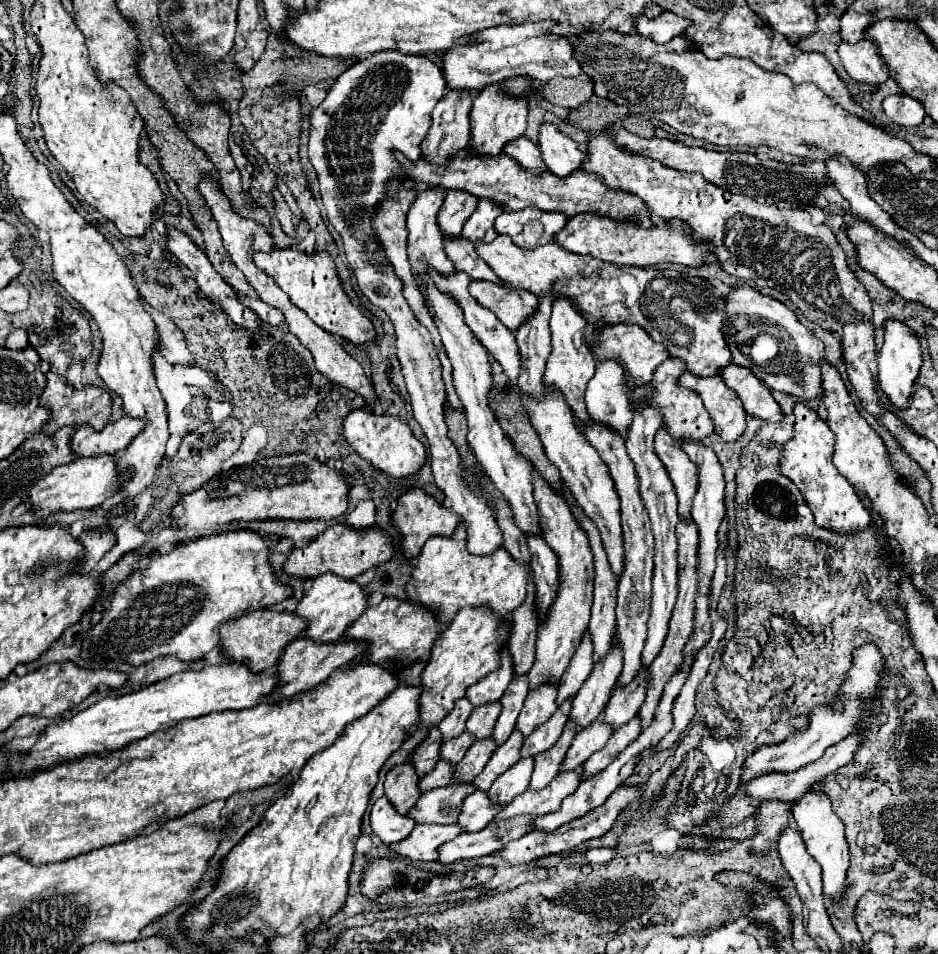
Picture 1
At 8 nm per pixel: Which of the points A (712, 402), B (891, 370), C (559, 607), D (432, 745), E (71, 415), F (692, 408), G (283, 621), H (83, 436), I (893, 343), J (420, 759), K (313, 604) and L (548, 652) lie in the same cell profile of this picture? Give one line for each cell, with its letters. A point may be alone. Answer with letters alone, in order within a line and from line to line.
A
B I
C L
D J
E
F
G
H
K

